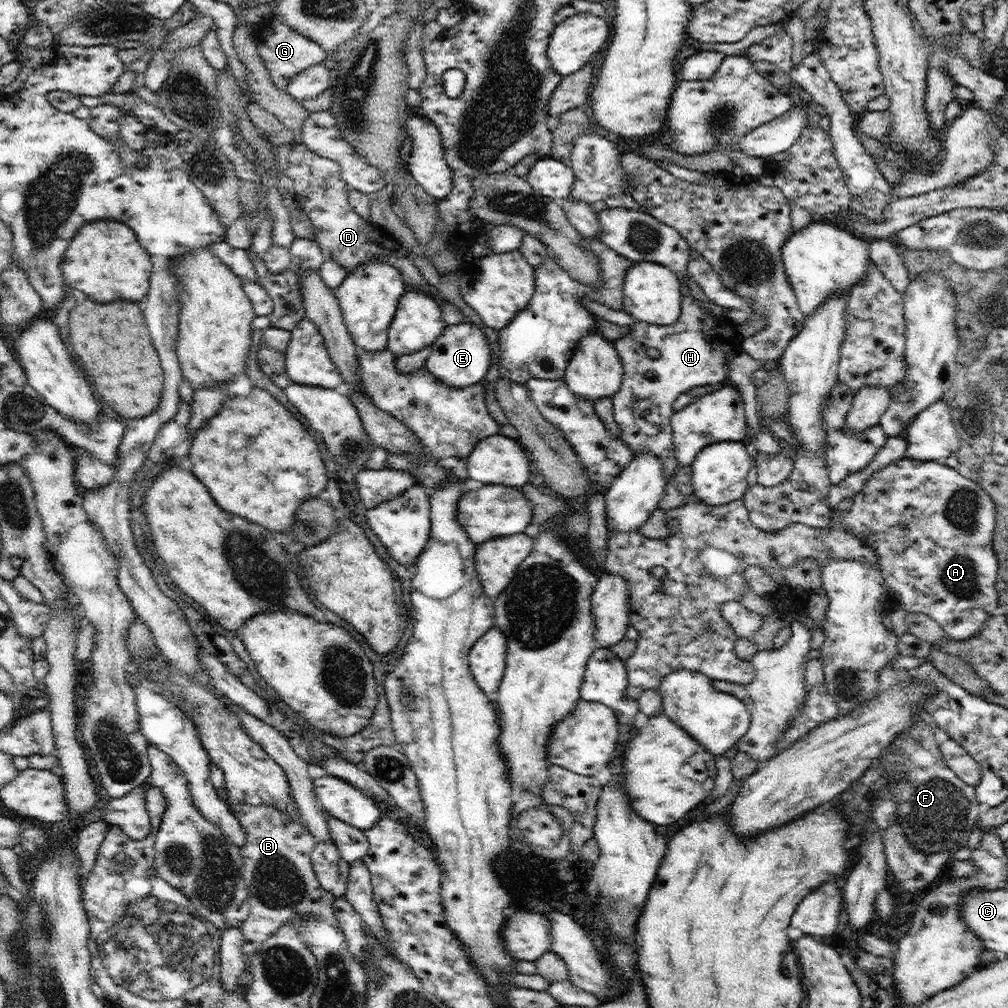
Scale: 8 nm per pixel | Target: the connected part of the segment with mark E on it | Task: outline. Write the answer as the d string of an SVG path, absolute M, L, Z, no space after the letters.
M472 322L446 327L431 347L431 354L424 366L450 387L464 387L482 382L492 364L492 350L488 338L484 330Z

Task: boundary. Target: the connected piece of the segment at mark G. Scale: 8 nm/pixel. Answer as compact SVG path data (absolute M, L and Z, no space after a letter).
M282 20L280 22L272 22L272 26L274 26L274 32L272 34L266 37L258 36L255 40L261 59L269 70L274 85L279 89L285 90L288 83L290 83L290 79L296 73L312 65L328 62L329 56L322 46L308 39L307 36L296 32L288 24L284 24Z

